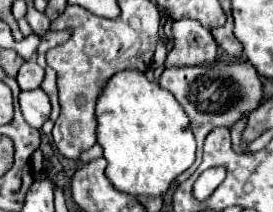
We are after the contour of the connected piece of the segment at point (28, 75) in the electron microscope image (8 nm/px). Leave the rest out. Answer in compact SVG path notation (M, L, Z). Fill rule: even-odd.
M25 60L23 66L19 68L17 82L21 90L33 90L43 82L43 76L45 76L45 70L35 60Z

